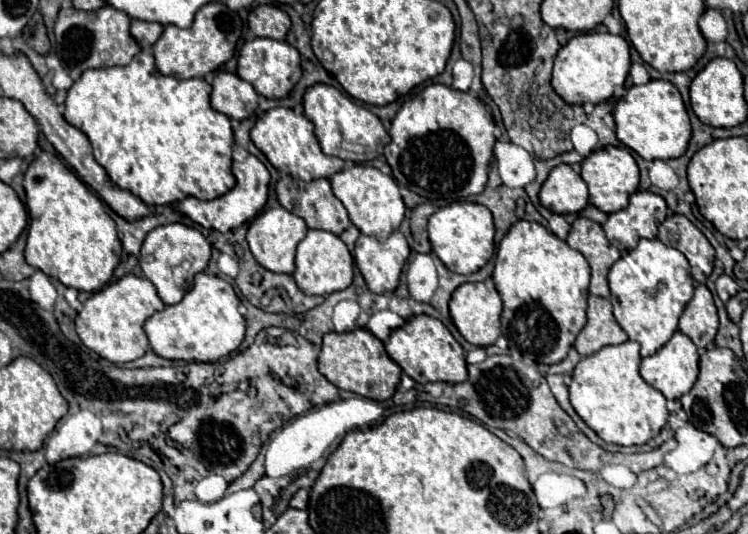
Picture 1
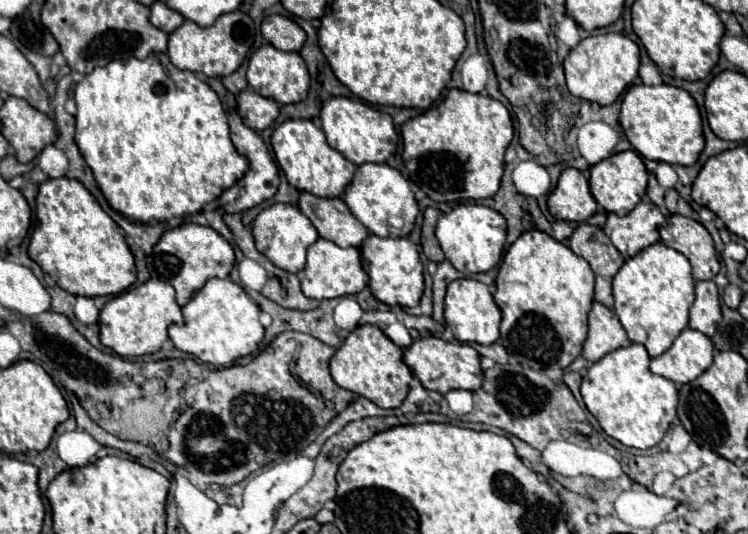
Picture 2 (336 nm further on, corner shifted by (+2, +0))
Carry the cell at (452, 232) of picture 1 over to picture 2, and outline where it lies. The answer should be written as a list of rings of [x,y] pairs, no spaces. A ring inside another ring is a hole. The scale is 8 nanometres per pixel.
[[[460,203],[450,213],[444,213],[438,219],[436,237],[452,267],[456,267],[460,273],[474,275],[492,269],[500,261],[506,241],[506,221],[498,211],[490,207],[476,203]]]

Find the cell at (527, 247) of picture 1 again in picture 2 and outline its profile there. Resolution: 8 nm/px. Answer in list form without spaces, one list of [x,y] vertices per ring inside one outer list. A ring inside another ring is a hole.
[[[530,229],[522,233],[506,251],[496,277],[494,301],[502,309],[500,341],[512,355],[522,355],[540,363],[542,367],[566,369],[582,351],[582,343],[588,335],[588,311],[594,299],[594,273],[586,259],[574,255],[566,245],[552,239],[548,233]]]

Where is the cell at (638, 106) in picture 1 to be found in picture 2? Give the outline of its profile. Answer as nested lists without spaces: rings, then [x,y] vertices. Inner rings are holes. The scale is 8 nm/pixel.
[[[632,85],[622,99],[620,125],[632,149],[652,161],[694,165],[704,149],[700,109],[688,91],[674,85]]]

